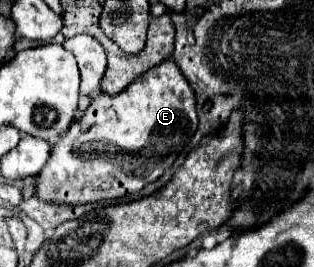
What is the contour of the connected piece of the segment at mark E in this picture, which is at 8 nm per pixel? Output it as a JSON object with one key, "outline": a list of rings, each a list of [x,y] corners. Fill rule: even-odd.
{"outline":[[[170,56],[116,96],[102,92],[92,100],[78,124],[72,124],[52,148],[50,160],[38,174],[38,196],[46,202],[86,204],[138,192],[174,164],[196,130],[196,94]]]}

